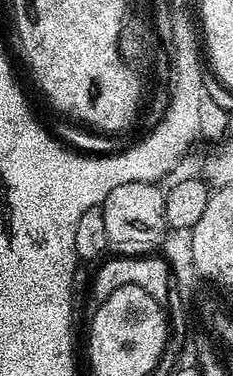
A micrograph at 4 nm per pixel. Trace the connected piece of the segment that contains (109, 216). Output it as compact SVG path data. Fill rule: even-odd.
M124 182L124 186L116 186L108 198L100 205L104 216L105 233L109 247L118 254L150 254L163 243L168 233L166 223L166 194L157 183Z

